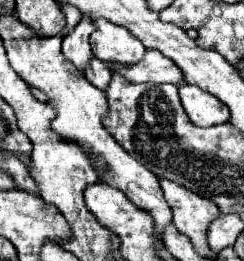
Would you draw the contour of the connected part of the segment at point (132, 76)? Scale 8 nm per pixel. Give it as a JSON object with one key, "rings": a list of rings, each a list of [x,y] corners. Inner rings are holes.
{"rings":[[[146,50],[144,58],[136,64],[118,64],[118,62],[106,62],[110,72],[118,72],[130,82],[152,82],[152,84],[184,84],[184,78],[180,76],[180,70],[176,70],[176,64],[172,60],[164,58],[158,50]]]}

